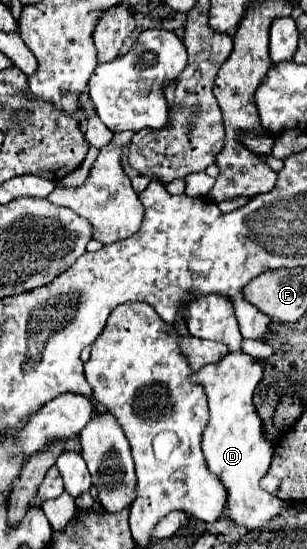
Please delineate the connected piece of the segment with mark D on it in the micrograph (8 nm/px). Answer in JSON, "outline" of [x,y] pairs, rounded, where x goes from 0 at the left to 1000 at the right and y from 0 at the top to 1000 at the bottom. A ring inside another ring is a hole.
{"outline":[[[772,641],[739,645],[700,663],[661,667],[629,685],[629,692],[668,703],[681,725],[687,765],[661,791],[661,823],[681,856],[720,867],[746,896],[733,940],[746,940],[772,958],[805,958],[811,965],[857,965],[863,954],[935,922],[935,914],[915,914],[844,885],[844,874],[876,856],[889,834],[889,809],[850,798],[857,769],[818,732],[824,710],[850,692],[850,678],[857,659],[818,652],[811,645]]]}

